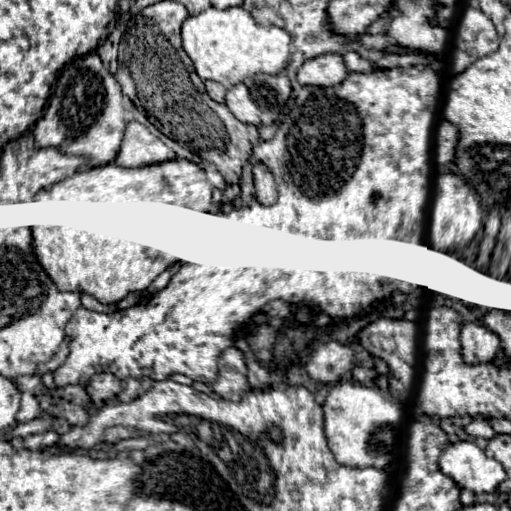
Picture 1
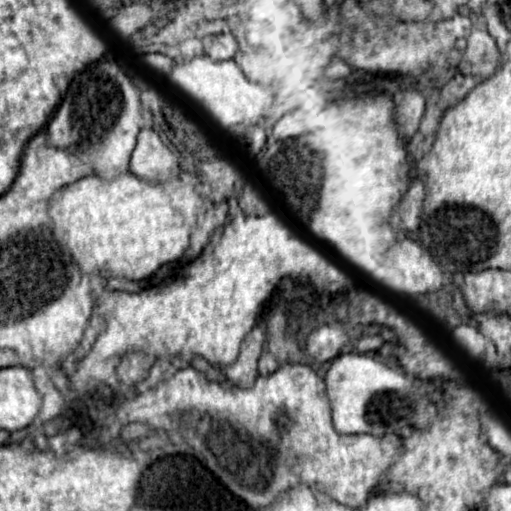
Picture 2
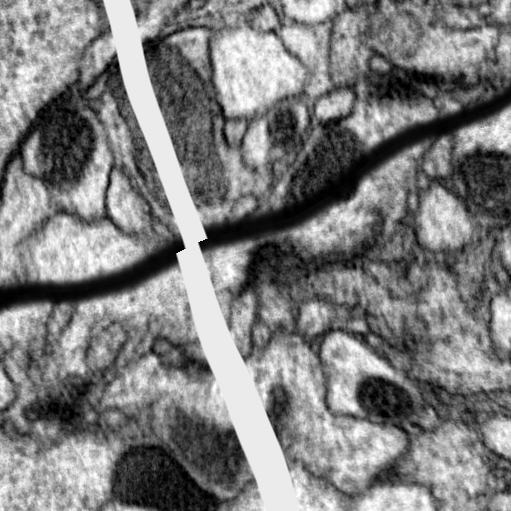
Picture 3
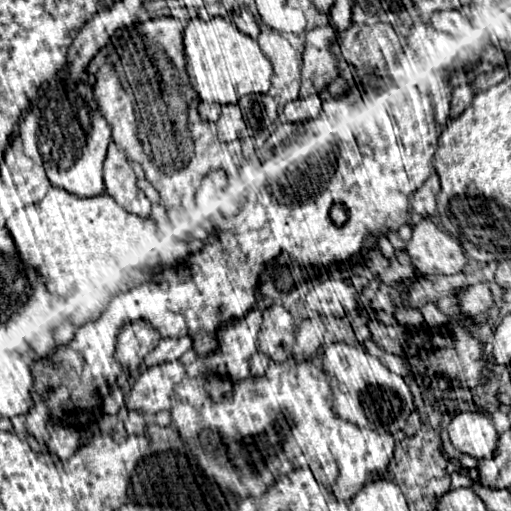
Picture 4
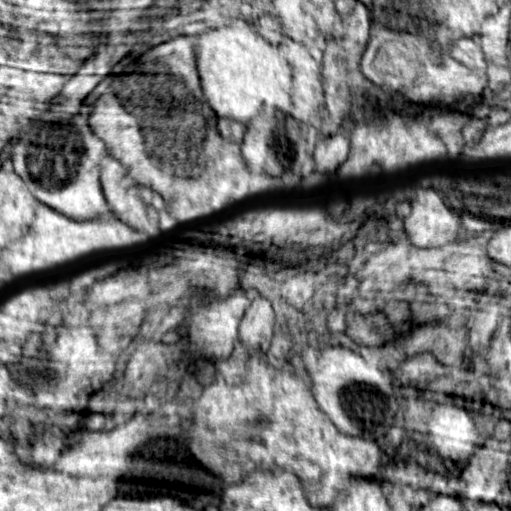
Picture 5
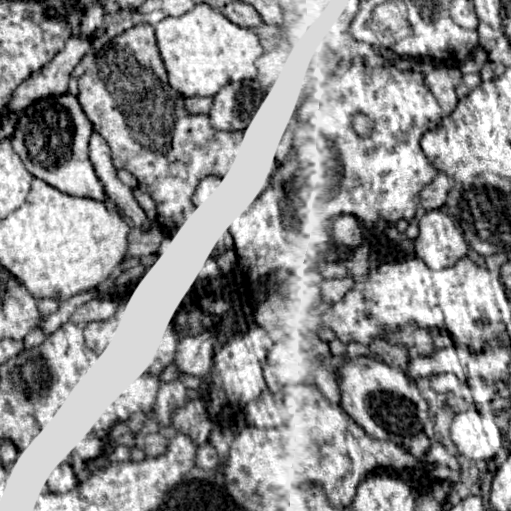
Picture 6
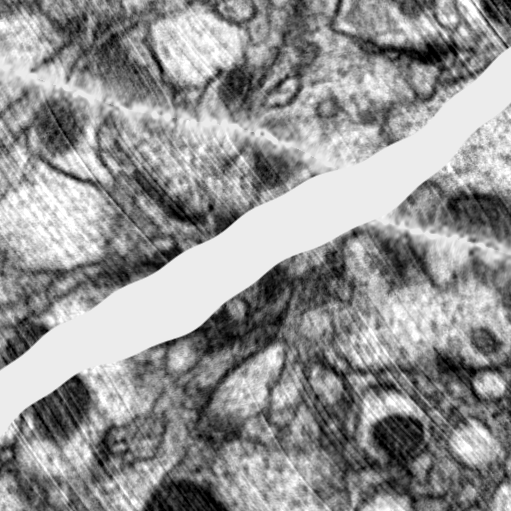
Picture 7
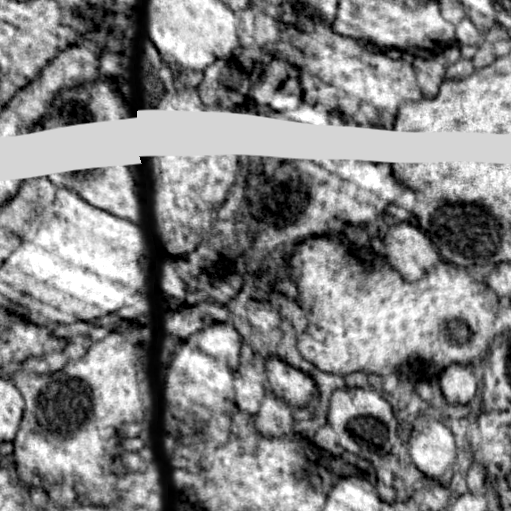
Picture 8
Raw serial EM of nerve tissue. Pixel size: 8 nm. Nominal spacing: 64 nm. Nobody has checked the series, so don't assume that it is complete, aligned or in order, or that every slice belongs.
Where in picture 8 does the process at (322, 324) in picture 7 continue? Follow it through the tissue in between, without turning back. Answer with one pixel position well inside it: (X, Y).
(263, 316)

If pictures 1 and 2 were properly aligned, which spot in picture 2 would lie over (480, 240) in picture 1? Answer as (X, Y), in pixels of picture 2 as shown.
(450, 289)

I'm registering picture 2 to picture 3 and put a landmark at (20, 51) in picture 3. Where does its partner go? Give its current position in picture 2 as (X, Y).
(57, 18)

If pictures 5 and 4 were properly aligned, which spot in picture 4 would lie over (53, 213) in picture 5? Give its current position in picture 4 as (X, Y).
(60, 192)

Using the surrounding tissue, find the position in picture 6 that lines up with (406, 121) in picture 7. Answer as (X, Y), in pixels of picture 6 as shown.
(435, 137)

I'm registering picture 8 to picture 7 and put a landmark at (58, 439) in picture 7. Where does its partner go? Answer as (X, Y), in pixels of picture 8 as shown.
(62, 434)

